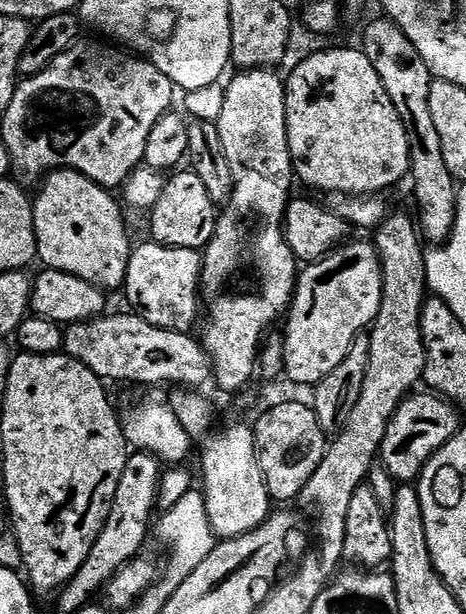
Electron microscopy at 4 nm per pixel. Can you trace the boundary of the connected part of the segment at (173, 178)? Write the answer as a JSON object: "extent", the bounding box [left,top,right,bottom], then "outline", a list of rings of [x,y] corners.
{"extent":[148,172,218,252],"outline":[[[174,172],[169,175],[164,192],[160,192],[160,200],[156,200],[156,204],[148,212],[149,237],[160,243],[161,246],[188,248],[202,252],[212,240],[218,223],[216,204],[212,200],[212,196],[208,196],[200,176],[196,176],[192,172],[178,173],[182,172]]]}

